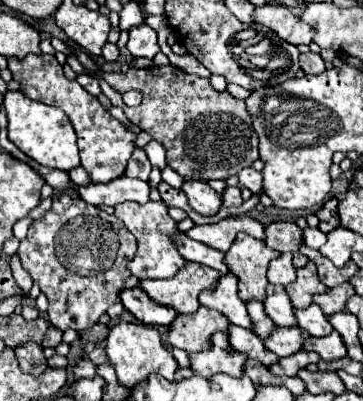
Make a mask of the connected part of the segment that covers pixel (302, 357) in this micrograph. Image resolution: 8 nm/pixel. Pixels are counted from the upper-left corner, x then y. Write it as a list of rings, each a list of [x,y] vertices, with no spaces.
[[[298,351],[296,355],[278,359],[278,363],[270,365],[270,371],[274,375],[296,375],[300,369],[304,369],[308,363],[316,363],[320,357],[316,353],[308,353],[308,351]]]

